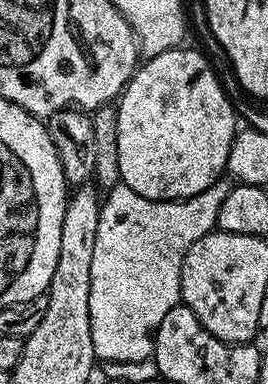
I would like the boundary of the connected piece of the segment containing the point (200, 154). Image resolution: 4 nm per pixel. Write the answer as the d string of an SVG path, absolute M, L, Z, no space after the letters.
M179 47L143 60L122 91L118 108L118 173L121 184L153 201L187 201L212 187L223 174L236 136L236 114L214 69L194 49Z

